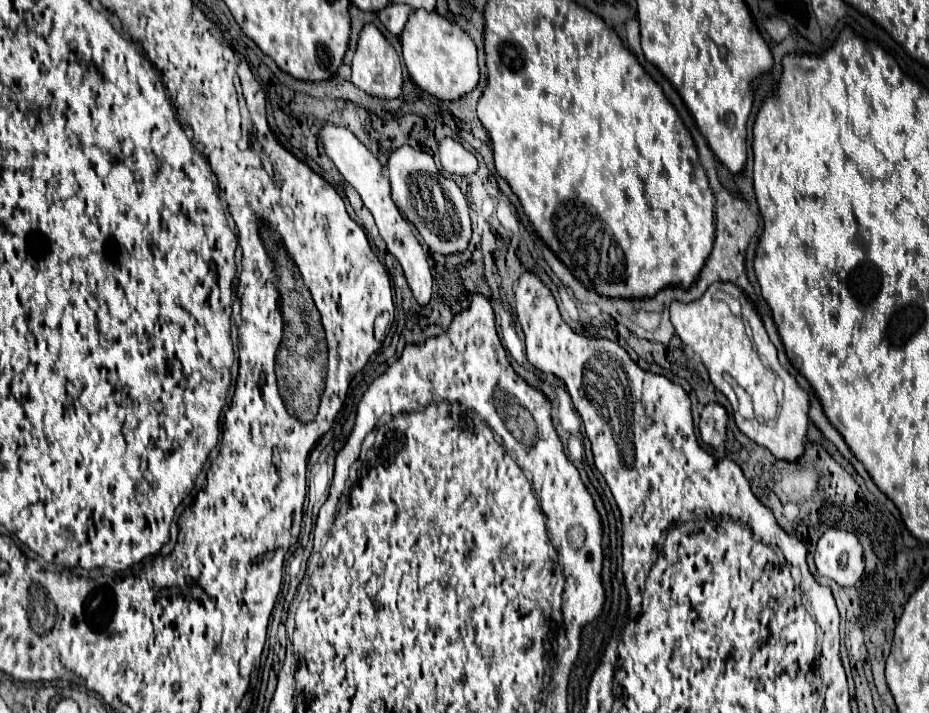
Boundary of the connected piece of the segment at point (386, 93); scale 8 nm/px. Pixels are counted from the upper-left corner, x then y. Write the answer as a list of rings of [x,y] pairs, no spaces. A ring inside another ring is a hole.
[[[372,23],[364,25],[360,33],[358,49],[352,61],[352,83],[362,91],[366,91],[368,95],[382,97],[382,99],[396,99],[402,95],[402,67],[398,55],[394,47],[386,41],[386,37],[380,33],[380,29]]]

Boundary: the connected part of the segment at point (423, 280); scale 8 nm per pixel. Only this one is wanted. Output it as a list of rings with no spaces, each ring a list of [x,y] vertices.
[[[326,123],[326,125],[322,125],[318,129],[316,139],[318,139],[318,143],[322,143],[324,153],[334,161],[336,169],[358,191],[358,195],[362,197],[366,209],[372,213],[372,217],[374,217],[374,221],[378,225],[378,231],[380,231],[380,235],[382,235],[382,239],[384,239],[384,243],[388,247],[388,251],[402,265],[404,277],[406,277],[406,281],[408,281],[408,285],[412,289],[414,299],[420,305],[428,305],[428,301],[432,297],[432,275],[430,275],[428,259],[426,259],[426,253],[420,247],[418,239],[414,237],[410,223],[400,215],[398,207],[394,205],[394,201],[390,197],[390,181],[388,181],[388,177],[384,177],[380,161],[356,139],[356,135],[352,131],[348,131],[344,127],[336,127],[336,125]]]

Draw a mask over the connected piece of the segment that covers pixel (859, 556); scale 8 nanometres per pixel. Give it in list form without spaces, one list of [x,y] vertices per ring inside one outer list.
[[[842,529],[824,531],[816,543],[814,561],[820,575],[830,577],[842,587],[854,585],[864,573],[862,545],[854,533]]]

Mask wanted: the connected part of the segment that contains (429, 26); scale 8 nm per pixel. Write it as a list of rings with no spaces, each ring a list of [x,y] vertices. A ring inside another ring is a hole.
[[[412,11],[406,31],[400,35],[402,57],[412,81],[428,95],[442,101],[456,101],[478,85],[476,45],[456,23],[450,23],[436,11]]]

